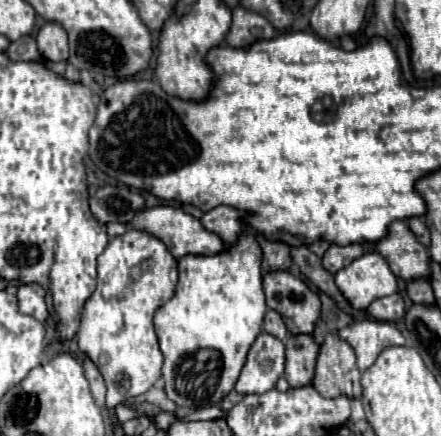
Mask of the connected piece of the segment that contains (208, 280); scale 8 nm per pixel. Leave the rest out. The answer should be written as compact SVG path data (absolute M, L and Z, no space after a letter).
M242 232L234 246L228 246L214 256L188 254L178 258L178 284L174 296L162 304L154 314L154 328L164 354L162 376L166 380L166 394L180 408L202 408L220 402L236 384L246 354L262 332L266 302L262 292L262 250L254 232Z

